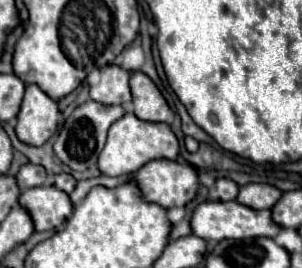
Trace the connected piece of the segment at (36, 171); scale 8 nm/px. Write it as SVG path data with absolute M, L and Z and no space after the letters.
M26 163L26 165L18 171L16 179L18 179L20 189L38 187L38 185L44 185L44 183L50 181L48 173L46 173L46 181L44 181L44 167L42 167L42 165L34 165L34 163Z

